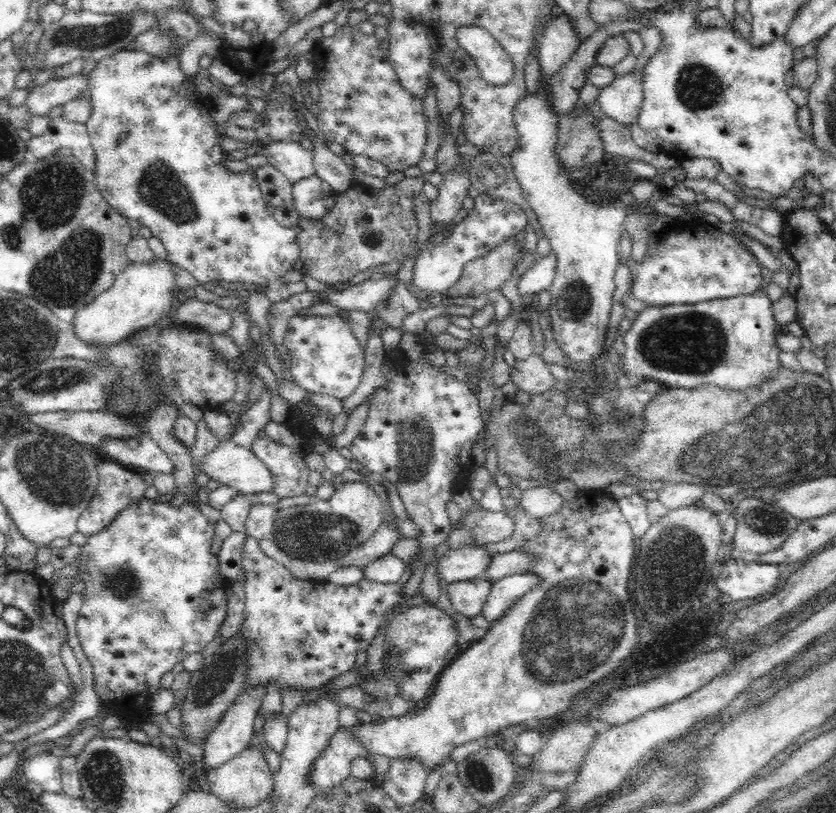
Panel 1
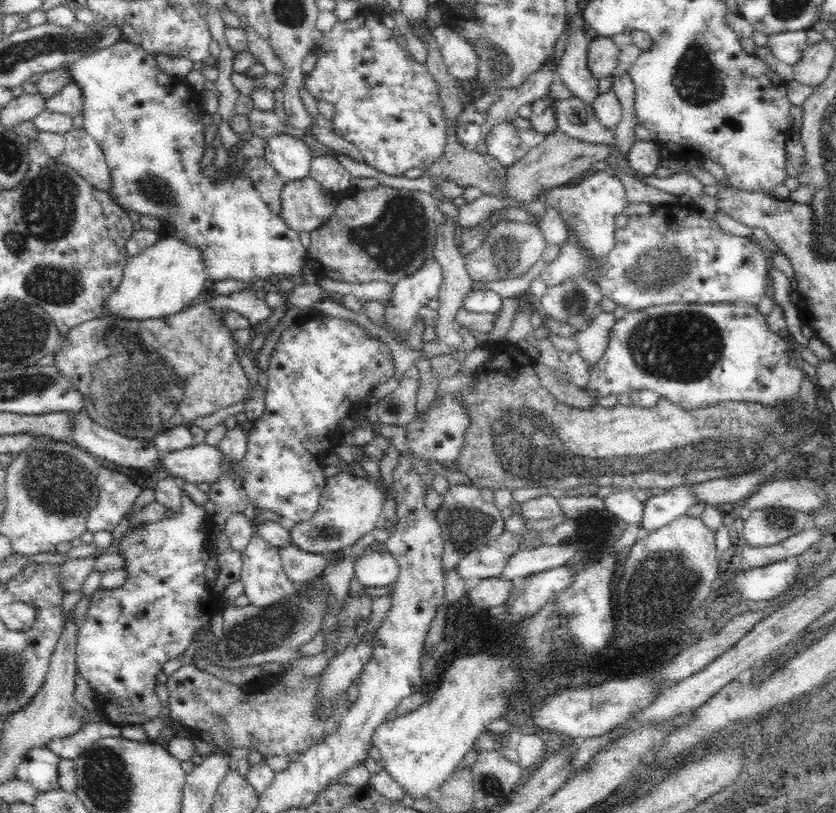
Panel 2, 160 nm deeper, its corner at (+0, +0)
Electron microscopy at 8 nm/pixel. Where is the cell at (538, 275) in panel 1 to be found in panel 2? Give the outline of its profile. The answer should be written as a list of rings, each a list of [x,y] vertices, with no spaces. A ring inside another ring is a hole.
[[[674,202],[668,204],[657,204],[652,205],[650,212],[648,214],[630,214],[626,216],[626,224],[622,228],[616,228],[614,230],[614,248],[602,256],[602,258],[595,258],[587,248],[581,248],[581,242],[577,240],[575,236],[575,230],[573,228],[567,228],[568,235],[565,242],[558,253],[558,256],[550,263],[548,262],[547,268],[540,274],[542,280],[547,284],[547,286],[554,286],[562,284],[565,280],[568,279],[577,279],[578,277],[585,277],[585,274],[588,271],[592,271],[592,281],[598,285],[600,293],[603,297],[609,298],[614,301],[614,304],[623,306],[626,311],[640,310],[653,306],[660,306],[665,304],[674,304],[674,303],[696,303],[696,304],[712,304],[712,303],[746,303],[752,306],[757,306],[759,302],[763,299],[762,297],[766,294],[766,285],[767,278],[769,274],[770,258],[769,254],[762,248],[762,246],[754,239],[753,236],[737,236],[732,235],[720,228],[718,221],[713,218],[706,218],[702,216],[702,212],[696,207],[695,203],[681,203]]]

